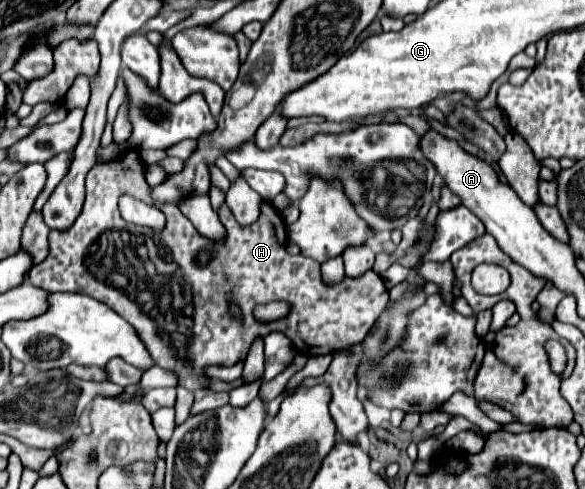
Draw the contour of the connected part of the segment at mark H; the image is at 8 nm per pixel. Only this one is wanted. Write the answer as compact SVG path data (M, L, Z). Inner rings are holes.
M121 153L113 163L97 163L87 173L87 197L81 215L71 229L59 233L49 233L49 255L45 261L33 265L29 271L29 281L45 291L71 291L89 295L133 325L141 341L145 343L153 363L177 375L177 387L185 387L195 395L205 395L211 387L211 379L203 371L211 365L233 365L243 359L255 337L265 337L271 331L285 333L299 353L329 355L333 351L357 345L365 339L367 331L373 327L377 315L387 307L389 293L383 279L375 271L365 271L361 277L345 277L337 285L325 285L321 279L321 265L303 255L289 255L285 251L287 233L283 217L269 203L263 203L261 217L249 225L241 227L227 205L219 209L221 223L227 229L223 243L209 241L193 229L191 221L171 203L155 203L149 197L149 187L145 185L145 169L139 153ZM121 195L131 195L145 203L153 203L167 217L167 227L159 233L147 227L129 225L121 219L117 211L117 201ZM271 301L287 301L289 315L275 321L257 321L253 311L257 305ZM229 303L237 303L243 311L239 319L231 319L227 313Z

